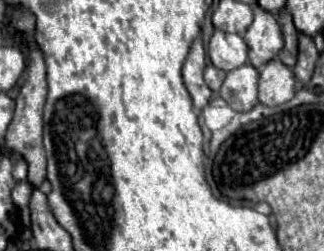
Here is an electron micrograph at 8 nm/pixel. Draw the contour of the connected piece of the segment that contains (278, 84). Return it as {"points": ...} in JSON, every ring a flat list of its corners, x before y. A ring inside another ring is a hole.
{"points":[[274,58,260,72,258,100,264,106,280,106,294,98,296,88,298,84,292,70,288,70,278,58]]}

